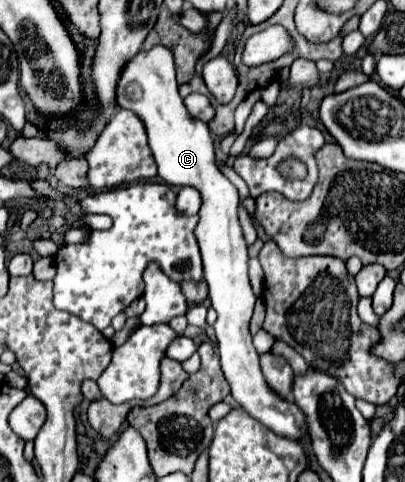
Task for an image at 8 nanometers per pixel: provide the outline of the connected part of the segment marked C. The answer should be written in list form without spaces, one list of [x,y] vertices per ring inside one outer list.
[[[154,46],[148,52],[138,52],[120,72],[116,102],[120,108],[134,112],[148,136],[148,144],[156,158],[158,176],[166,184],[174,186],[194,186],[202,194],[200,222],[196,226],[196,238],[202,252],[204,278],[210,288],[212,308],[218,312],[218,320],[214,324],[218,354],[222,362],[224,378],[230,384],[234,400],[256,420],[260,420],[274,434],[304,440],[308,436],[306,416],[294,402],[278,396],[262,376],[258,364],[258,352],[252,344],[252,336],[248,330],[256,296],[250,288],[248,280],[248,248],[242,236],[242,228],[238,222],[238,190],[234,184],[220,172],[214,158],[214,140],[210,136],[208,126],[202,120],[196,120],[188,114],[176,82],[174,70],[174,54],[166,46]]]

